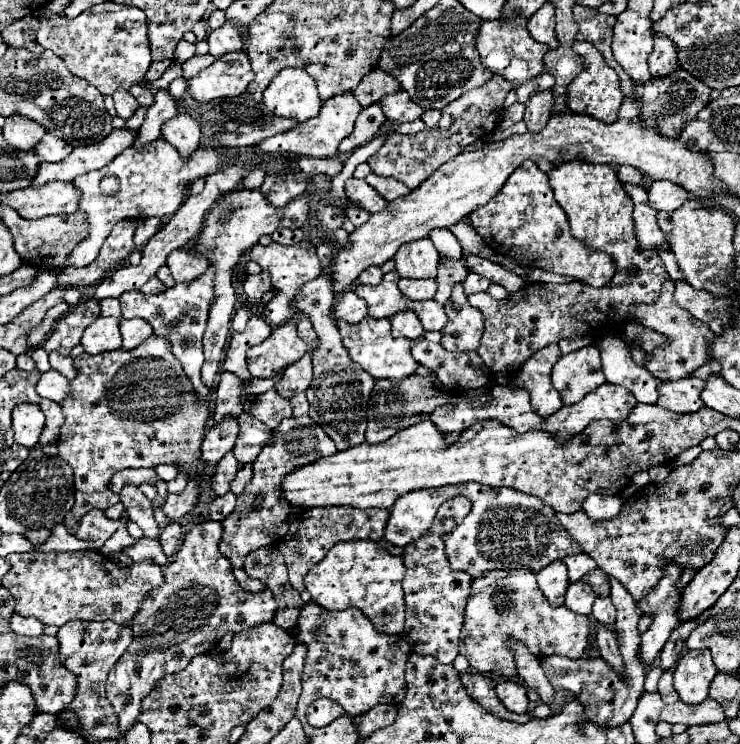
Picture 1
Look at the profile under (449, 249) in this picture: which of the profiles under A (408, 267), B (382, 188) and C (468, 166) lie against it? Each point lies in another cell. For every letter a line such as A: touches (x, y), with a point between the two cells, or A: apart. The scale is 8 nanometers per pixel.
A: touches (434, 245)
B: apart
C: touches (436, 229)

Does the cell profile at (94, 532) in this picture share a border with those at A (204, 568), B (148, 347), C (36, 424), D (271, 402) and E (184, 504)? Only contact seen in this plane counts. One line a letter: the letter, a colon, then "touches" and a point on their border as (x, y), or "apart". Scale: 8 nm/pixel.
A: apart
B: touches (86, 511)
C: apart
D: apart
E: apart

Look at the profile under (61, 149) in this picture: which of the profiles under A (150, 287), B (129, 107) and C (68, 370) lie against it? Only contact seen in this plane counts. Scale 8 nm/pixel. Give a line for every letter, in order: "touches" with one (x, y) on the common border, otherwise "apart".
A: apart
B: apart
C: apart

